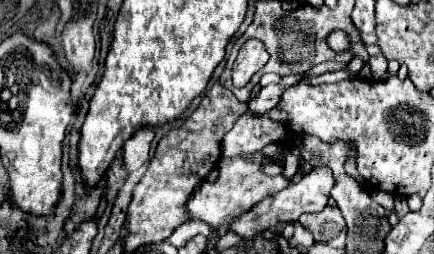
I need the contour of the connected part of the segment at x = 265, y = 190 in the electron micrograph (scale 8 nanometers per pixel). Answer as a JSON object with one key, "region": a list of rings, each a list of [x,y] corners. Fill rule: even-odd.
{"region":[[[241,156],[235,158],[221,158],[219,162],[219,178],[215,182],[203,182],[199,184],[191,198],[187,200],[187,212],[191,220],[203,220],[209,222],[211,226],[215,226],[215,236],[223,236],[229,232],[229,224],[235,220],[235,216],[239,216],[241,212],[251,210],[251,206],[259,204],[263,198],[277,194],[279,190],[287,188],[291,184],[291,180],[287,180],[283,174],[279,176],[267,176],[261,172],[261,166],[255,162],[247,162]]]}

